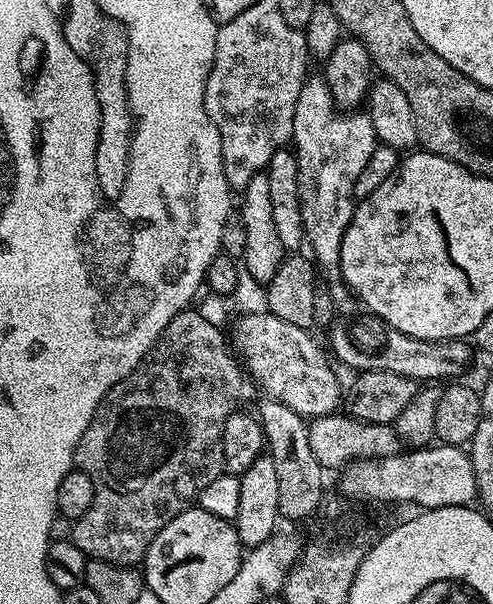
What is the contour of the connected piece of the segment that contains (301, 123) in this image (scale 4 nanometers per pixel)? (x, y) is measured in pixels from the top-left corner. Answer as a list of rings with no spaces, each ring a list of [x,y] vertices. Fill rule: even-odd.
[[[312,76],[307,79],[298,96],[298,108],[294,110],[294,132],[291,145],[298,160],[298,192],[300,193],[300,211],[304,225],[304,237],[311,257],[318,265],[319,273],[328,280],[326,293],[331,305],[337,311],[348,314],[352,310],[354,295],[349,290],[346,280],[342,276],[342,236],[346,236],[346,228],[350,224],[352,214],[356,210],[354,201],[354,180],[358,180],[362,168],[366,168],[366,160],[370,160],[370,152],[378,145],[374,124],[364,112],[341,112],[332,102],[328,91],[328,83],[323,77]]]

